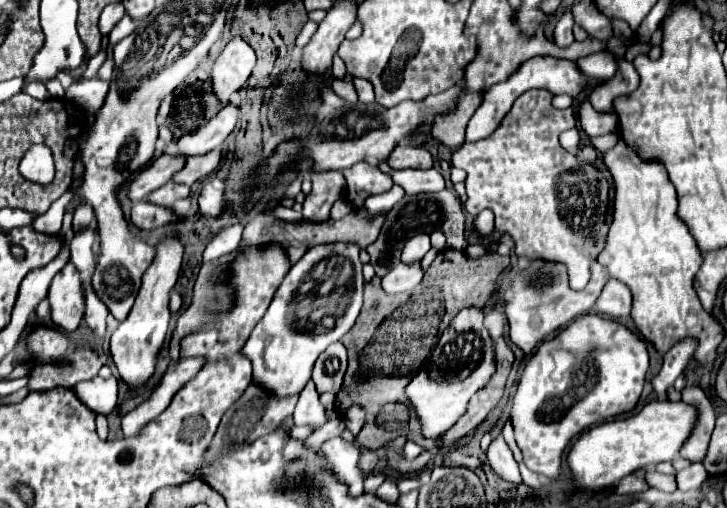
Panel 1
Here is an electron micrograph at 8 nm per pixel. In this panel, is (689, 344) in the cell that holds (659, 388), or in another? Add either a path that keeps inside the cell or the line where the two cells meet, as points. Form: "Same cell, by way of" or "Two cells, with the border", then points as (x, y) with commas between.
Same cell, by way of (661, 386)

